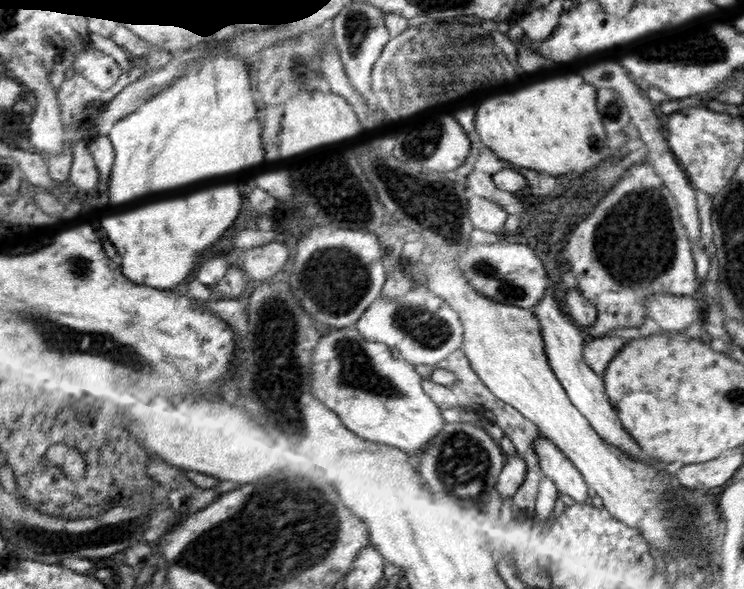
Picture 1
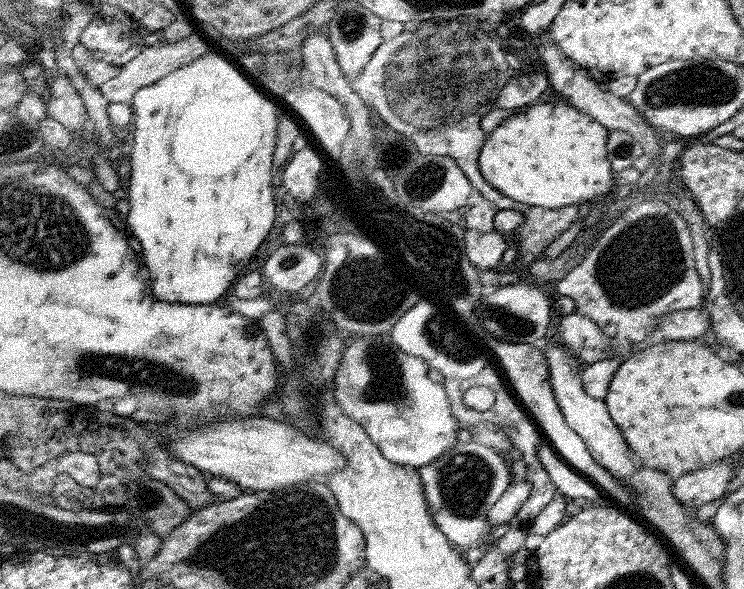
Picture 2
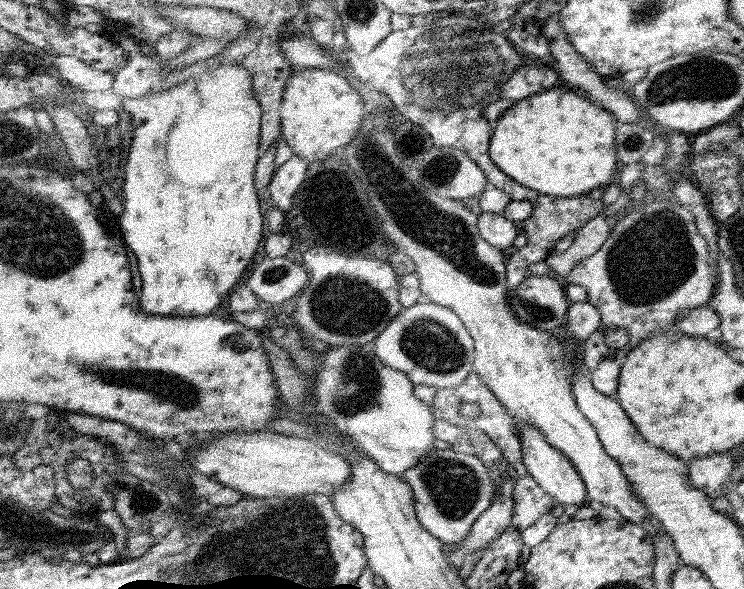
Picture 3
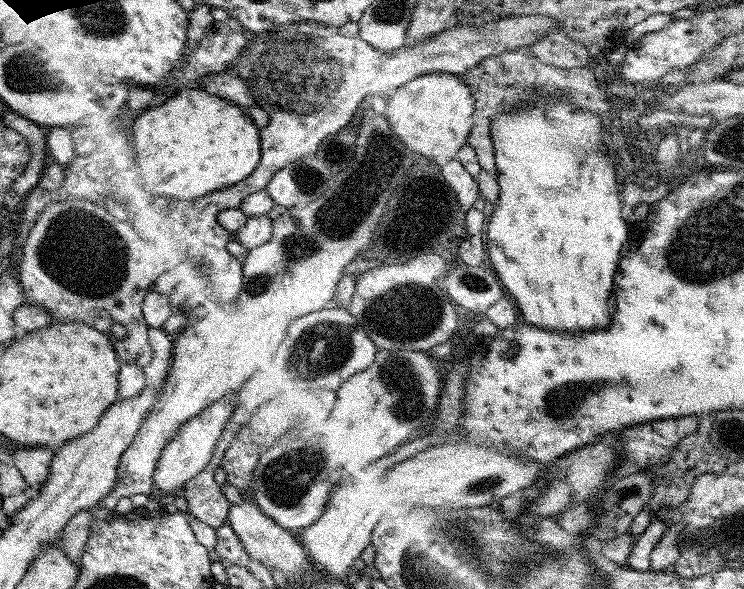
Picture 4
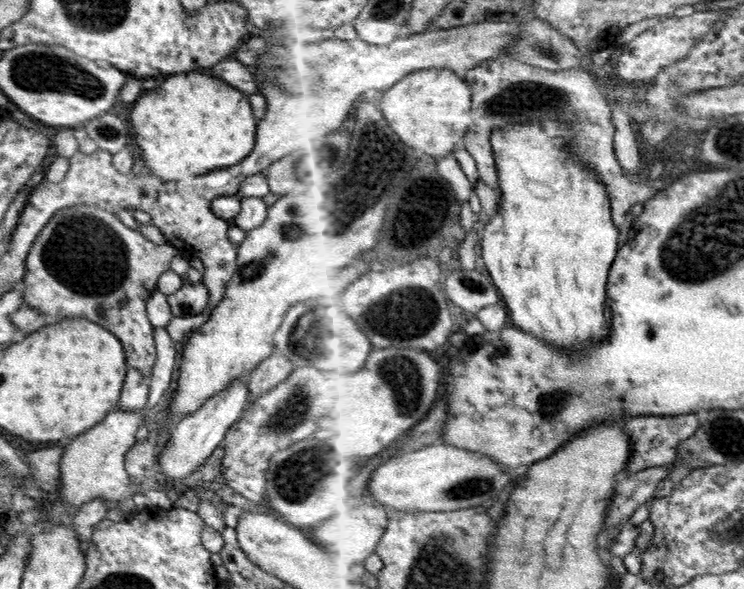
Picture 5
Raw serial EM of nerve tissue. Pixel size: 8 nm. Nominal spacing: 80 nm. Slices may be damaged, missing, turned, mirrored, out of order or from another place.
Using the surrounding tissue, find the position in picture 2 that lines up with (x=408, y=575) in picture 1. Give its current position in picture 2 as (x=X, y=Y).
(x=391, y=587)

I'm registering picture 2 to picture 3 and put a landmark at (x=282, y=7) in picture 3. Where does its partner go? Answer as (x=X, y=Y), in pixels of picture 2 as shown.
(x=270, y=17)

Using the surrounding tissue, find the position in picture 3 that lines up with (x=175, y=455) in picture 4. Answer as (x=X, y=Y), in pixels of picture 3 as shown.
(x=562, y=462)

